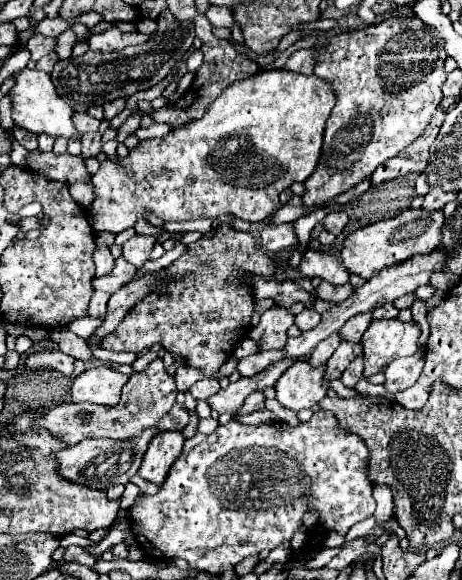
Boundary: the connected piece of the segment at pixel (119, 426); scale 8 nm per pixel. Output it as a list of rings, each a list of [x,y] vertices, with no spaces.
[[[156,358],[144,372],[134,374],[130,382],[124,386],[122,402],[118,406],[98,406],[98,404],[62,404],[52,408],[46,416],[42,416],[36,426],[52,430],[54,436],[62,438],[64,442],[70,442],[70,446],[82,442],[84,438],[132,438],[132,434],[138,434],[138,430],[144,430],[146,426],[156,426],[158,420],[174,406],[176,402],[176,382],[170,374],[166,374],[164,364],[160,358]]]

